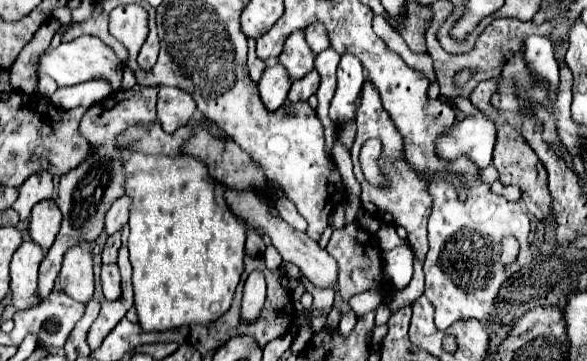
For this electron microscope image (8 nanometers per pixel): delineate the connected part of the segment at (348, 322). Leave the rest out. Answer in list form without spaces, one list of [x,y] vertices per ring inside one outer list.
[[[349,309],[347,313],[343,313],[341,315],[341,321],[339,321],[339,329],[341,329],[341,333],[351,333],[353,331],[353,327],[355,327],[355,321],[357,321],[357,313],[353,311],[353,309]]]

